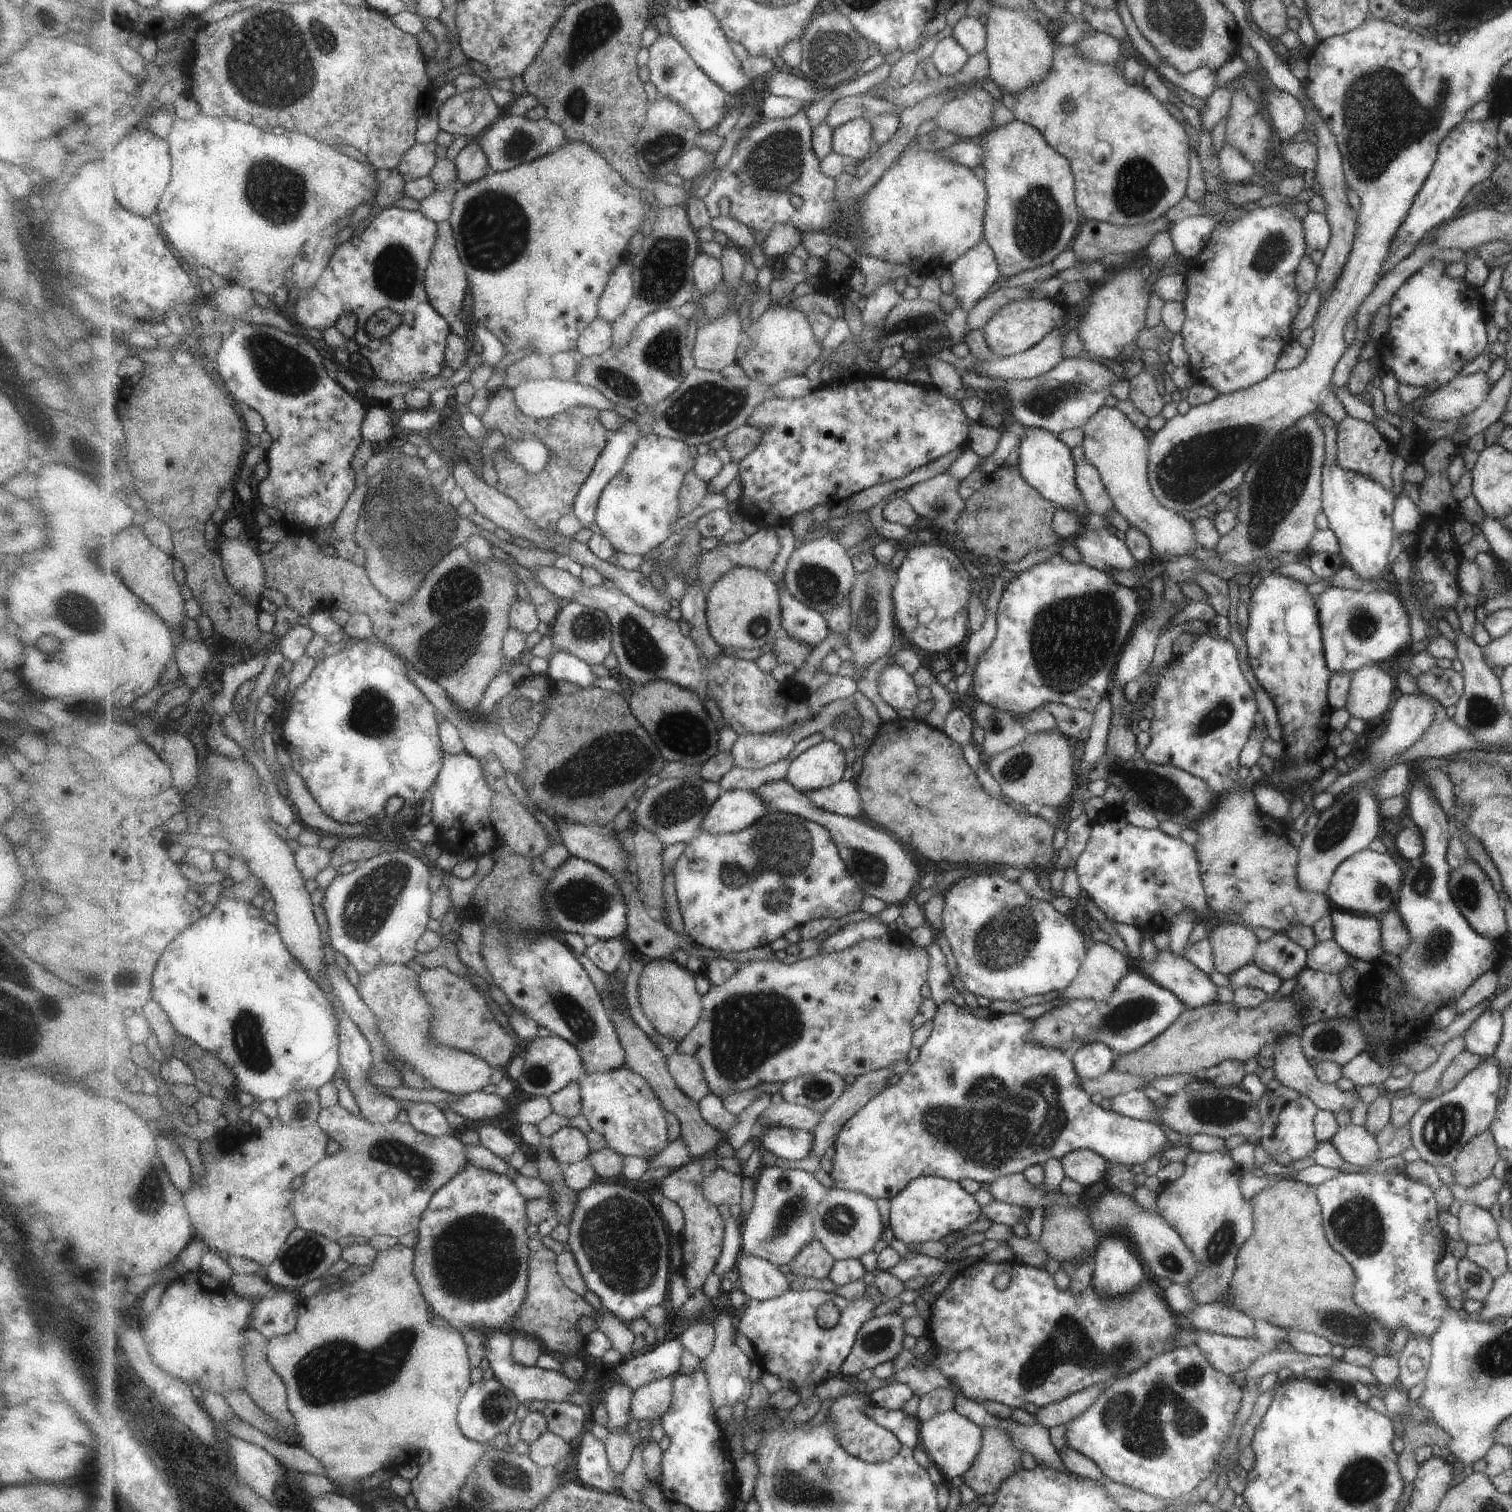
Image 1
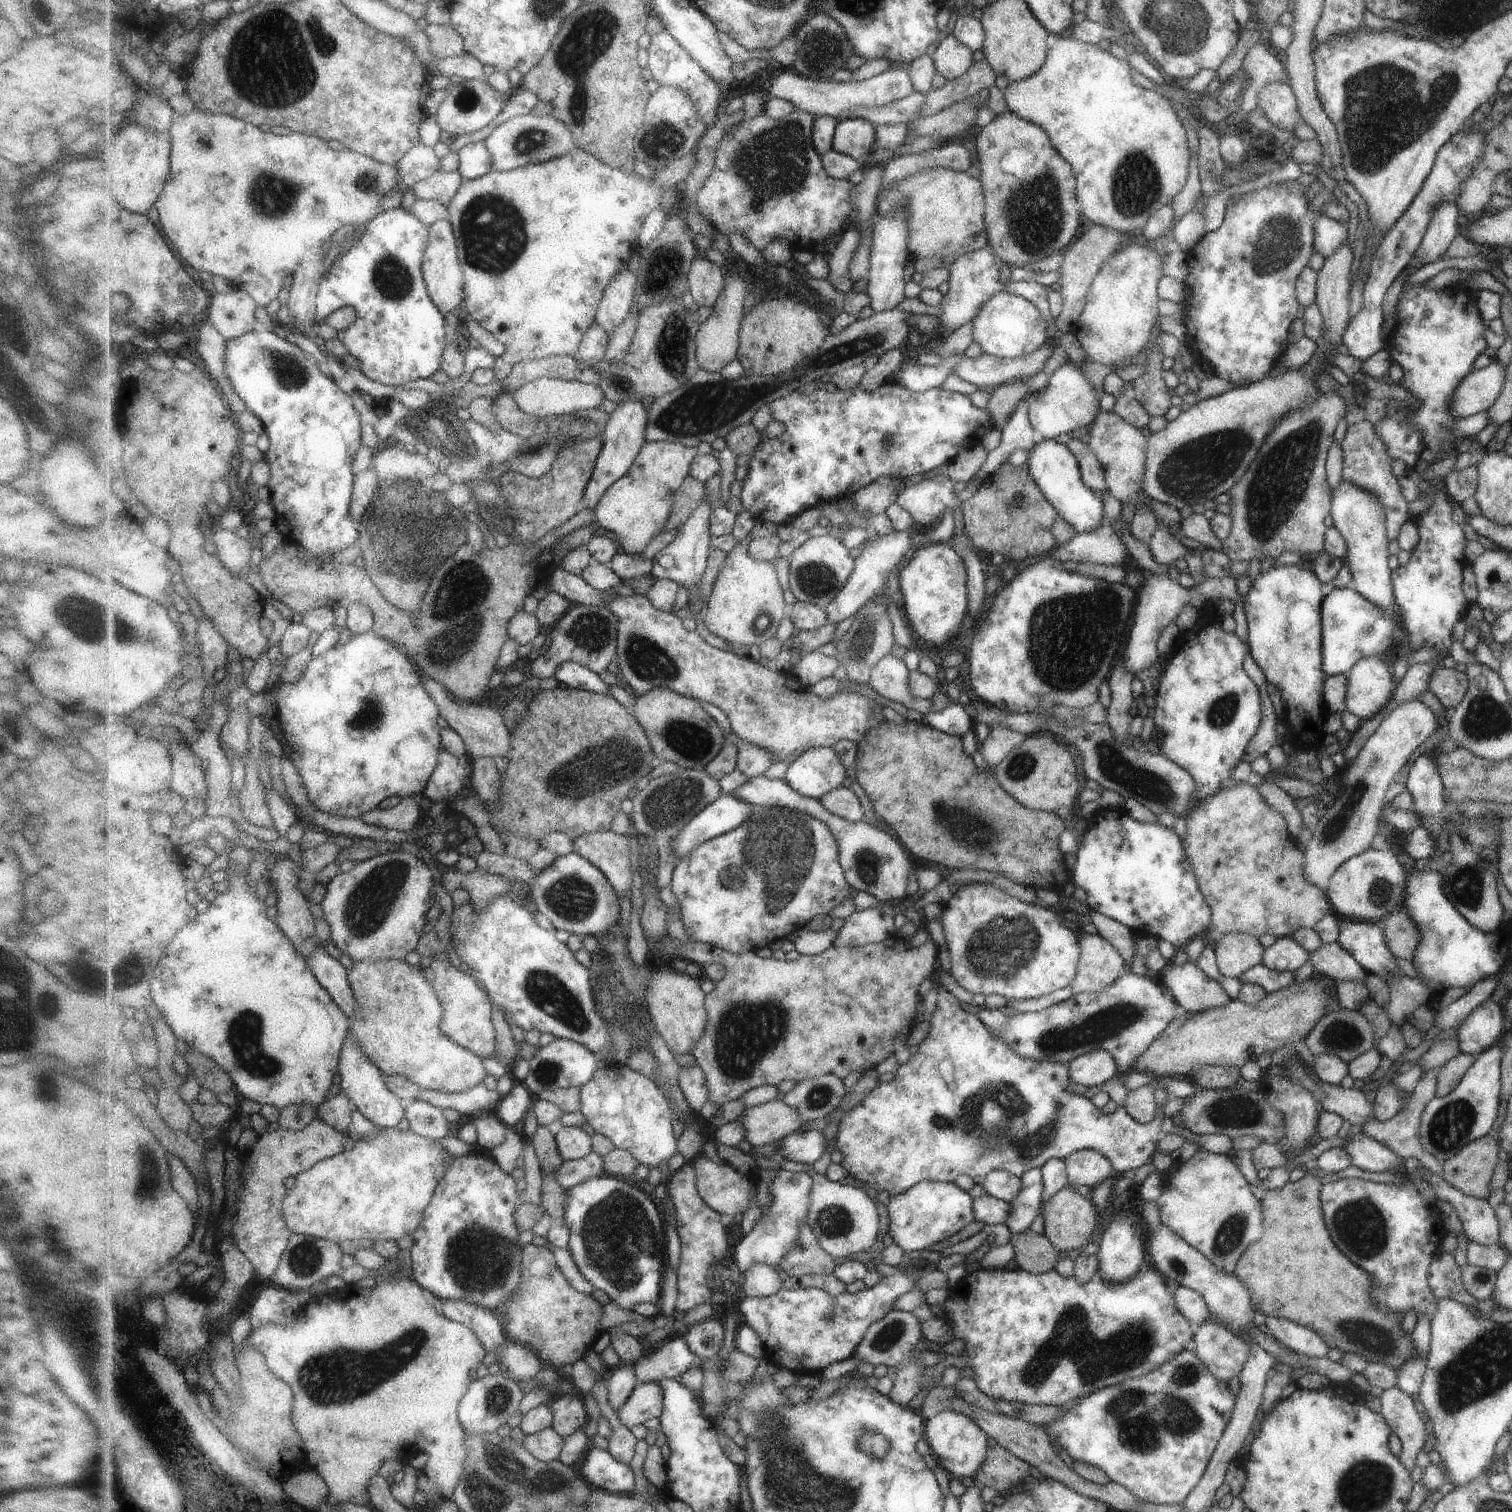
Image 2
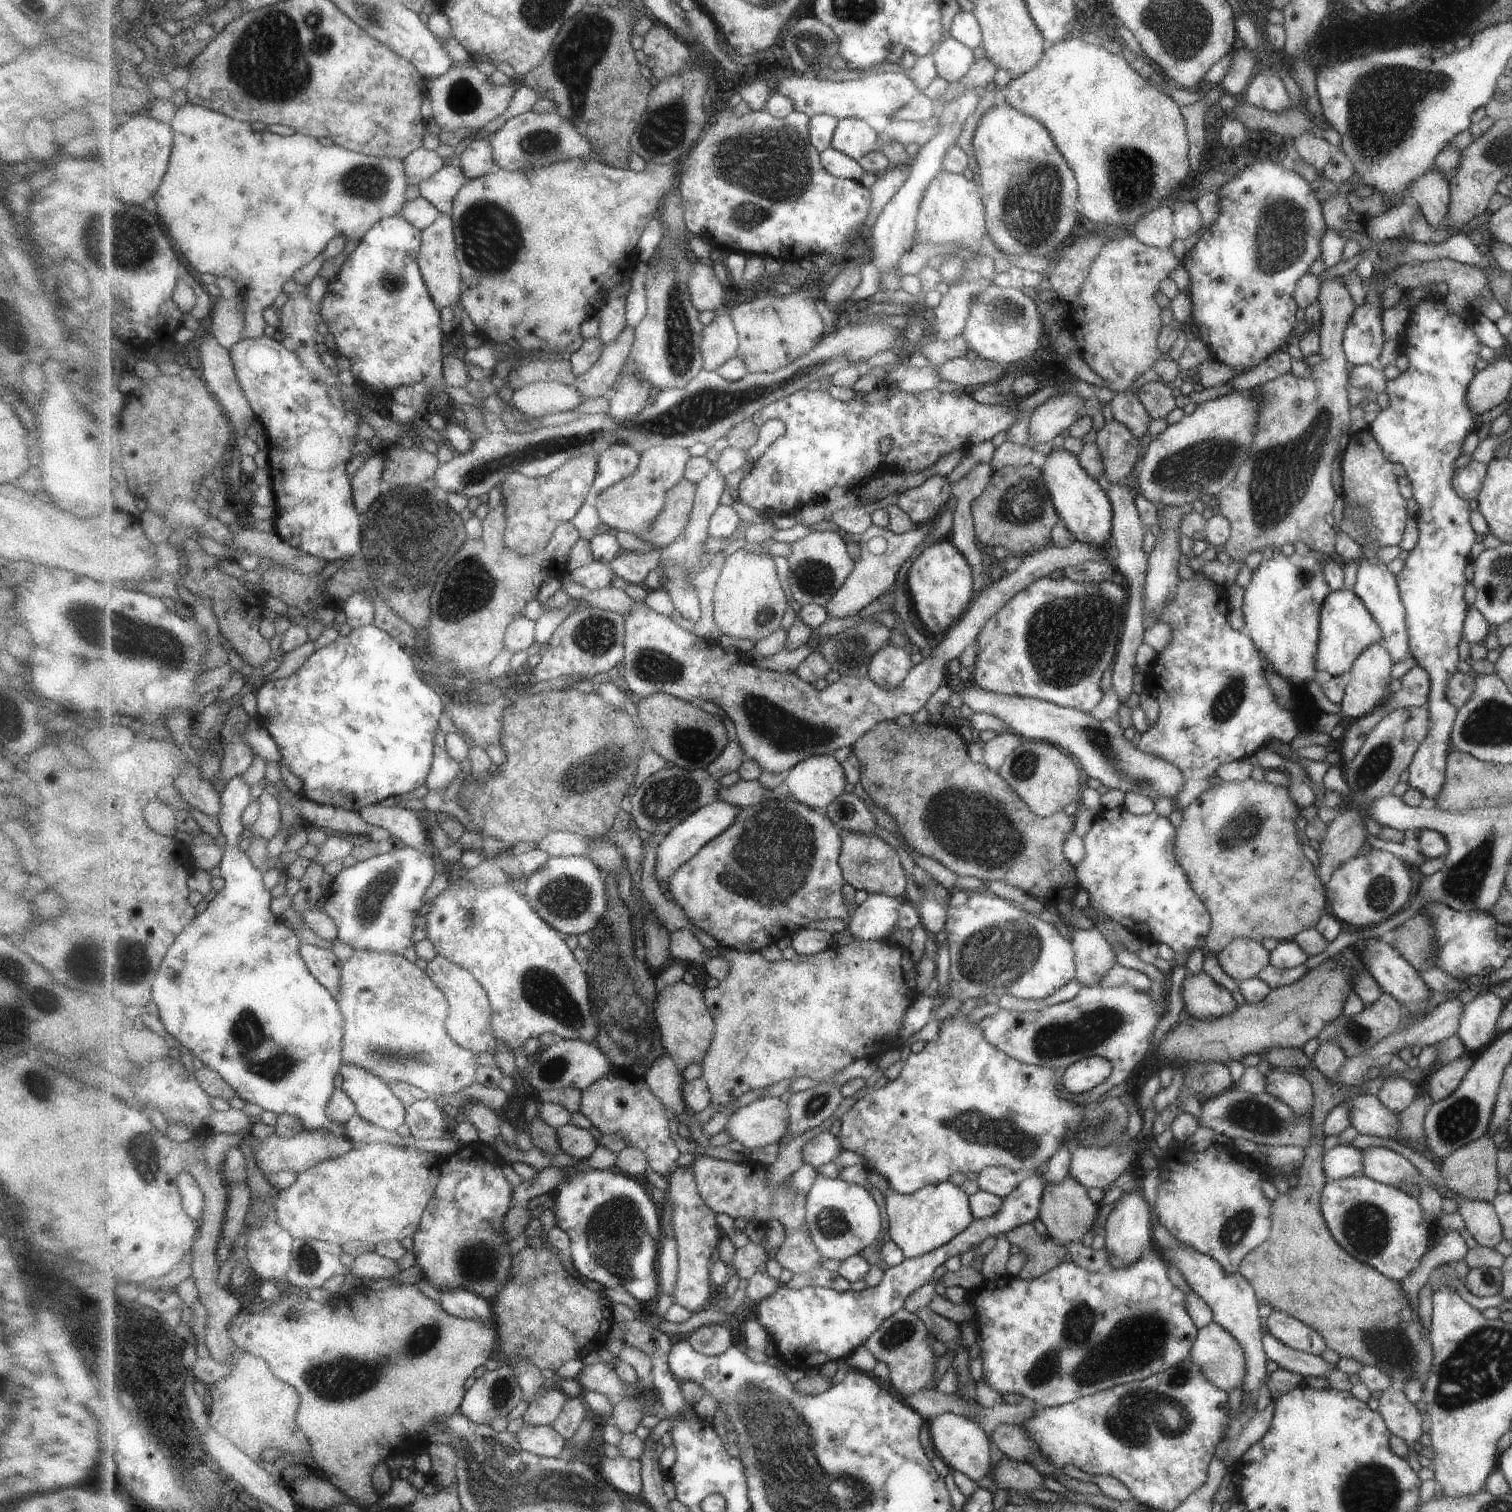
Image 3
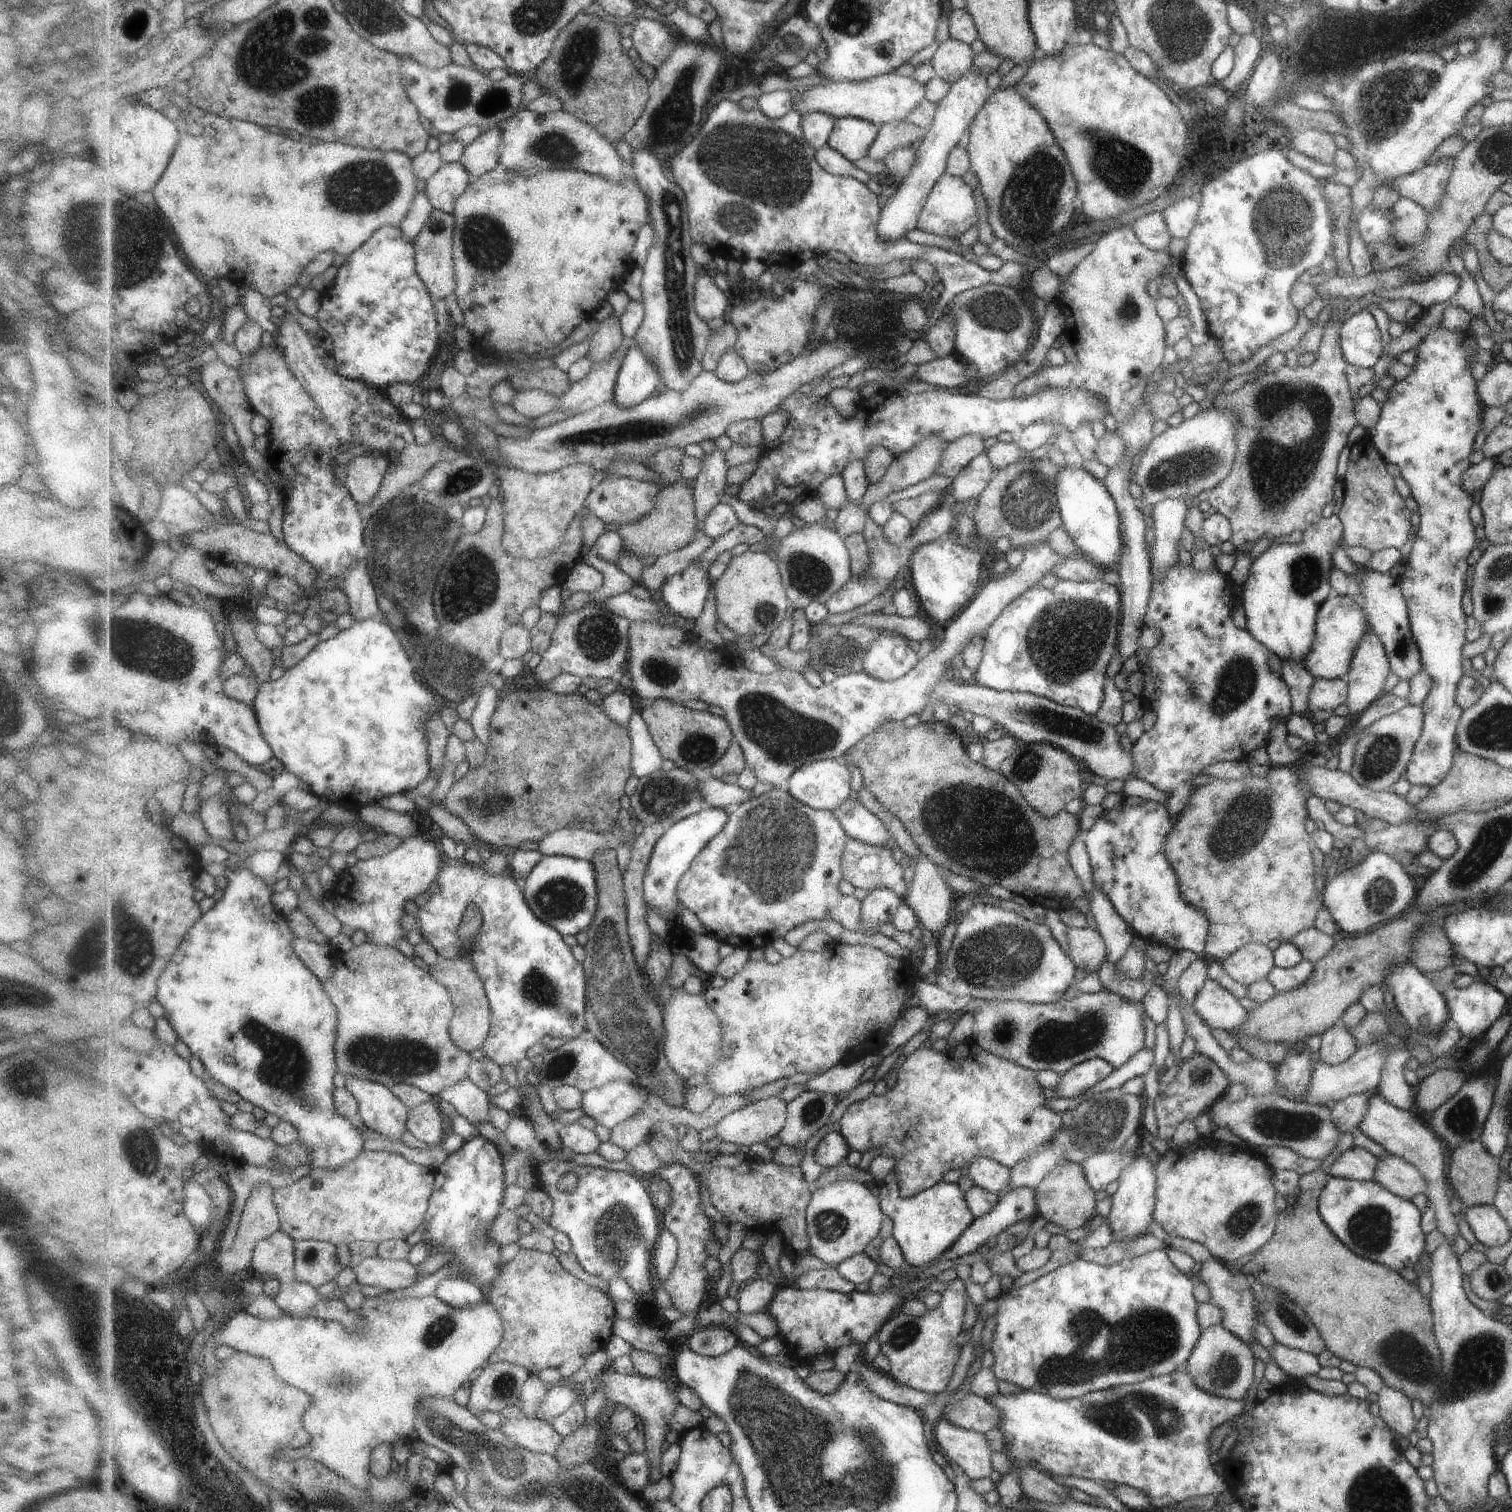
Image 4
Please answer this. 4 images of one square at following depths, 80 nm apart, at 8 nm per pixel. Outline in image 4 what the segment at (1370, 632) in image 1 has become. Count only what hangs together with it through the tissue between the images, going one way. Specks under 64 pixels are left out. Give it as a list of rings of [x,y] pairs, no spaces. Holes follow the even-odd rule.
[[[1328,596],[1317,609],[1311,648],[1301,658],[1301,664],[1314,679],[1336,679],[1348,671],[1354,650],[1360,643],[1368,622],[1361,605],[1351,596]]]

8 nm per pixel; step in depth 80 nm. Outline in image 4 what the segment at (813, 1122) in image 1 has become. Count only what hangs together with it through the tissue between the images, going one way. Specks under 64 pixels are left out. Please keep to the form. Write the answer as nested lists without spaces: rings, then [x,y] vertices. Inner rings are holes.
[[[778,1096],[755,1101],[728,1114],[714,1125],[715,1136],[723,1142],[761,1149],[769,1138],[778,1136],[788,1119],[788,1103]]]

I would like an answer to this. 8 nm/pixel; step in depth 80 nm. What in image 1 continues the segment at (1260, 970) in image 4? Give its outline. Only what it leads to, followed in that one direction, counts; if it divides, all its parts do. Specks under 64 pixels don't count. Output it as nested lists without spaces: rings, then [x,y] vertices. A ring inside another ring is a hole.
[[[1219,923],[1209,932],[1208,943],[1216,972],[1226,976],[1252,962],[1257,939],[1243,925]]]

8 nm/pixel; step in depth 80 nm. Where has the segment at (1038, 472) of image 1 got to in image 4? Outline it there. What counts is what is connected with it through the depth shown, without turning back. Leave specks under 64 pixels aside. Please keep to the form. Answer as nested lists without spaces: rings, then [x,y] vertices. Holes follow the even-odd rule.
[[[1073,464],[1056,465],[1056,471],[1053,477],[1056,505],[1059,509],[1060,519],[1063,521],[1061,526],[1069,535],[1069,538],[1074,542],[1075,549],[1079,550],[1082,558],[1092,562],[1096,567],[1104,572],[1116,570],[1116,564],[1120,557],[1122,542],[1120,537],[1118,512],[1107,492],[1104,484],[1095,479],[1082,467],[1074,466]]]

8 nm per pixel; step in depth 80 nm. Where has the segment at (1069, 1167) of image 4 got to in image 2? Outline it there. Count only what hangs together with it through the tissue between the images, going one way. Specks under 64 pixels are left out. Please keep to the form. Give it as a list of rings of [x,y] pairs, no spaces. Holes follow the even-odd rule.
[[[1065,1185],[1061,1190],[1054,1192],[1040,1210],[1043,1216],[1042,1235],[1060,1252],[1081,1249],[1090,1242],[1093,1231],[1097,1228],[1098,1216],[1093,1203],[1081,1197],[1071,1185]]]

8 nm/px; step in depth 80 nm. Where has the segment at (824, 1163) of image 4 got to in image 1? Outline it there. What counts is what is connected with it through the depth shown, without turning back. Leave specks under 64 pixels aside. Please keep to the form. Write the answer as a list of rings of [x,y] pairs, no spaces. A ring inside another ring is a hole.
[[[778,1126],[762,1136],[760,1145],[773,1156],[797,1160],[810,1155],[813,1139],[811,1131]]]

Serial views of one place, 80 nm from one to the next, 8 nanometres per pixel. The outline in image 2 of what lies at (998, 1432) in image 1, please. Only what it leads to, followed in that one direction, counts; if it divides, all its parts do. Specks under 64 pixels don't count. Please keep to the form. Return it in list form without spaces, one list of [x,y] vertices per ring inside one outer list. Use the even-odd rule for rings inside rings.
[[[990,1438],[988,1451],[978,1471],[973,1476],[974,1484],[981,1488],[994,1488],[996,1491],[1006,1490],[1009,1486],[1017,1486],[1025,1479],[1031,1479],[1027,1471],[1027,1463],[1013,1456],[999,1442]]]

